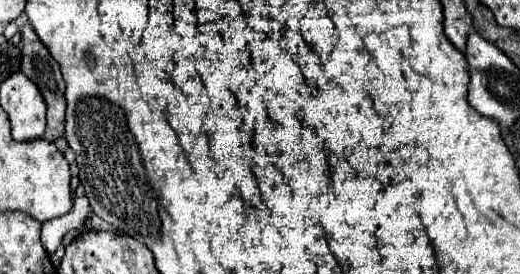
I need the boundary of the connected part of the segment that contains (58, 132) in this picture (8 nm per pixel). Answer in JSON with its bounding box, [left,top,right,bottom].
[22,23,66,141]

